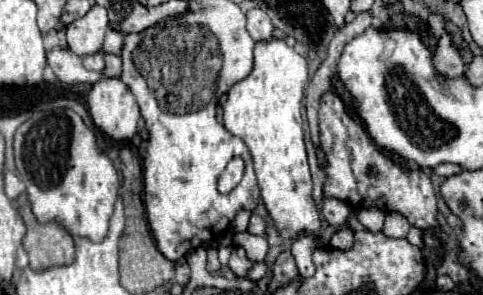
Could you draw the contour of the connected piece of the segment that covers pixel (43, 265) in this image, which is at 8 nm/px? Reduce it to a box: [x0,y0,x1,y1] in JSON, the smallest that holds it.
[17,194,75,270]

